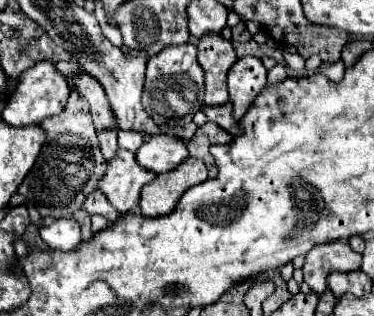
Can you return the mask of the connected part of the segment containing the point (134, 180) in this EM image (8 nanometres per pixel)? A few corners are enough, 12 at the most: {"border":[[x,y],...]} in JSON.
{"border":[[121,150],[99,190],[121,214],[139,204],[155,172]]}

